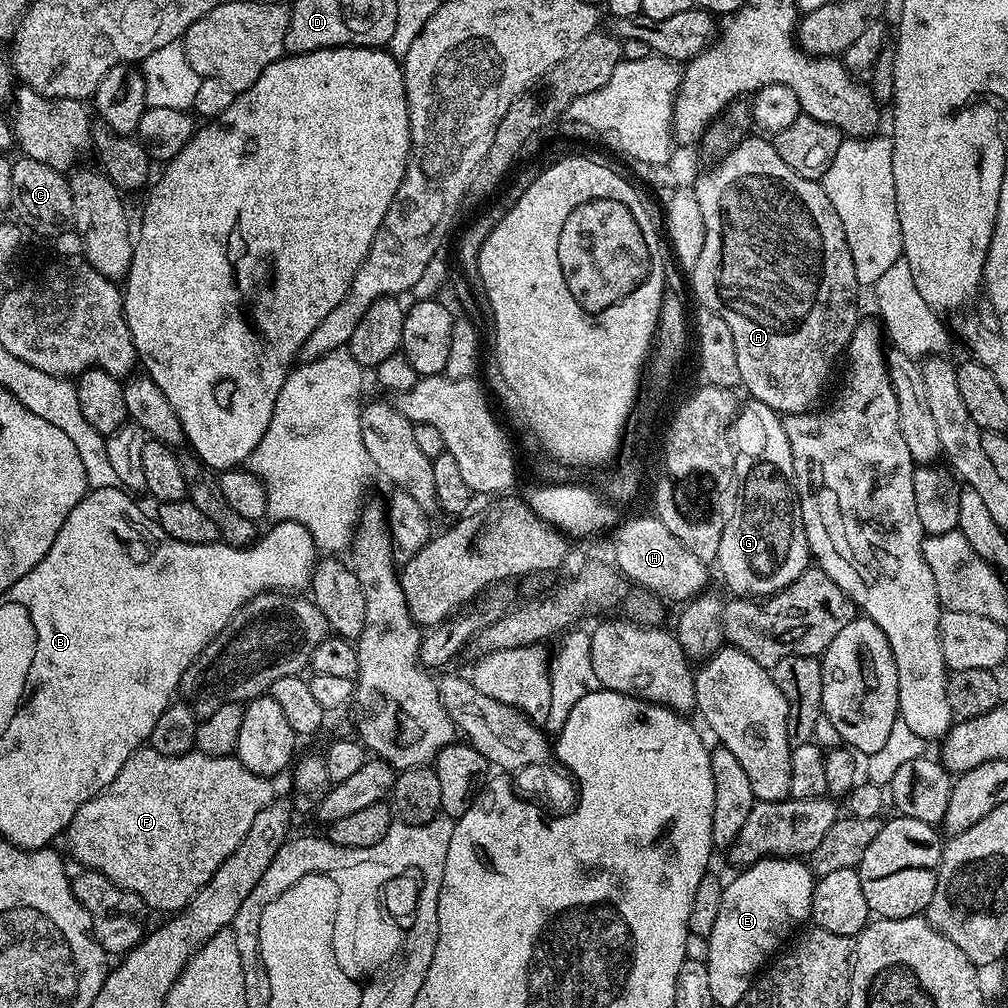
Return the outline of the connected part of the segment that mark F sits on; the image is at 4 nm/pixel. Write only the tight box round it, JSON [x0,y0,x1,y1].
[66,746,274,914]

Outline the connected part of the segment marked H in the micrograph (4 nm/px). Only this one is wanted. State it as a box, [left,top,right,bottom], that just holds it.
[612,515,709,602]

